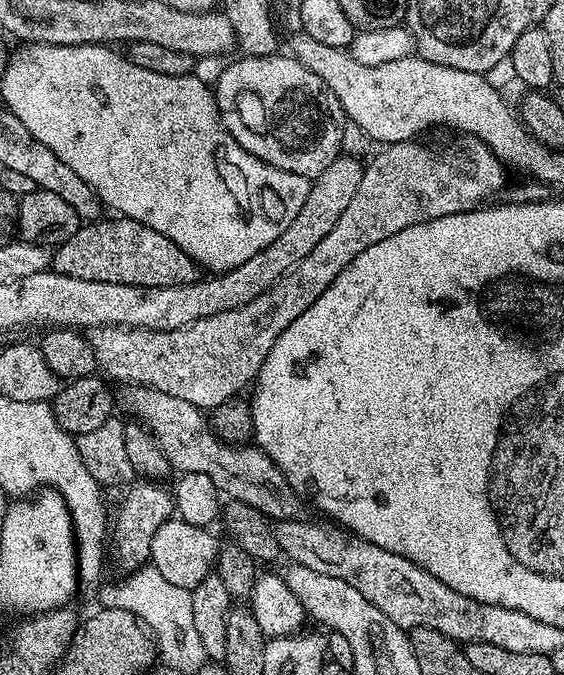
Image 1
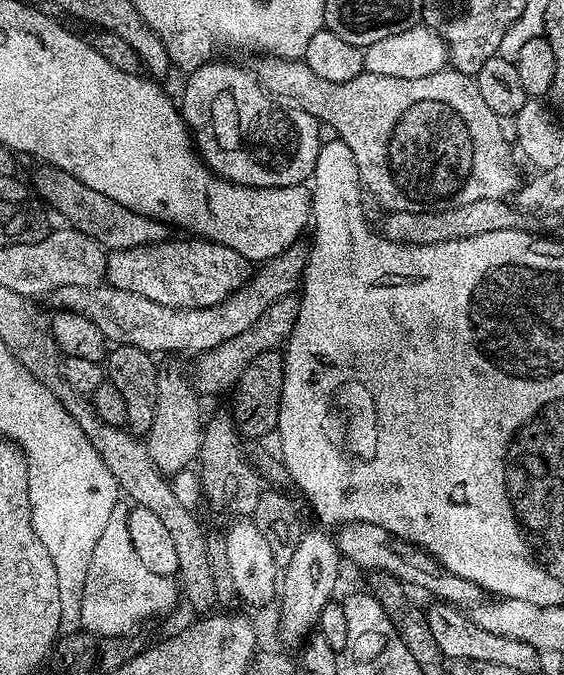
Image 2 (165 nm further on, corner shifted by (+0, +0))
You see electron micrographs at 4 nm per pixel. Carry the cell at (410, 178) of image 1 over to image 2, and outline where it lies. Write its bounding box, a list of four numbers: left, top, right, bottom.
[194,295,299,394]

